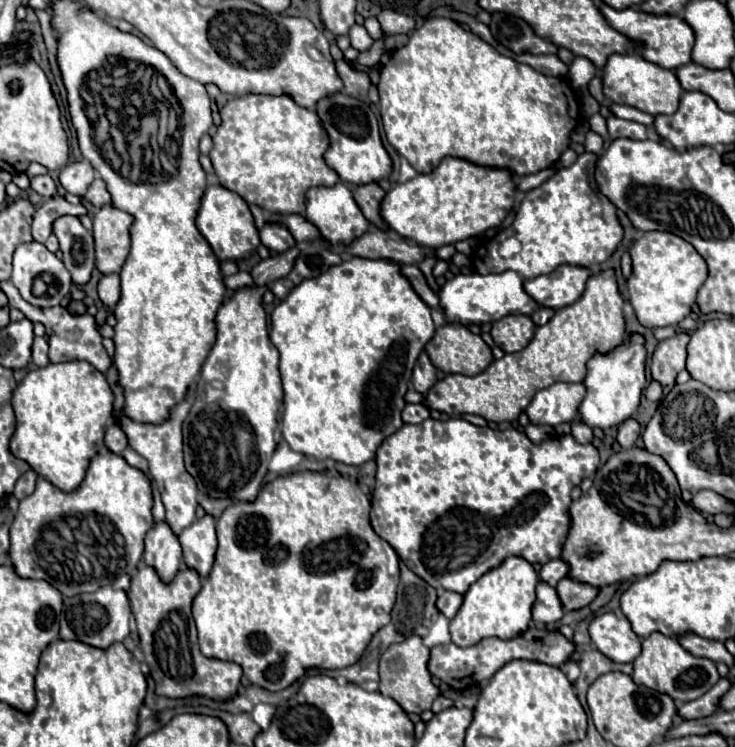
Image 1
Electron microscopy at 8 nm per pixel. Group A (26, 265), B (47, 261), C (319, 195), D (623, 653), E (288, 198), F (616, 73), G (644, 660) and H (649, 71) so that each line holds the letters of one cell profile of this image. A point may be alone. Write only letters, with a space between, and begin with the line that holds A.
A B
C
D
E
F H
G

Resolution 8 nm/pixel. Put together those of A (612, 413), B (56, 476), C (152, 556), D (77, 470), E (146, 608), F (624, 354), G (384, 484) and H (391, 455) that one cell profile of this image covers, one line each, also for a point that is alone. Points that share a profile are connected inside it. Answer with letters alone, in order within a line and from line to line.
A F
B D
C
E
G H

